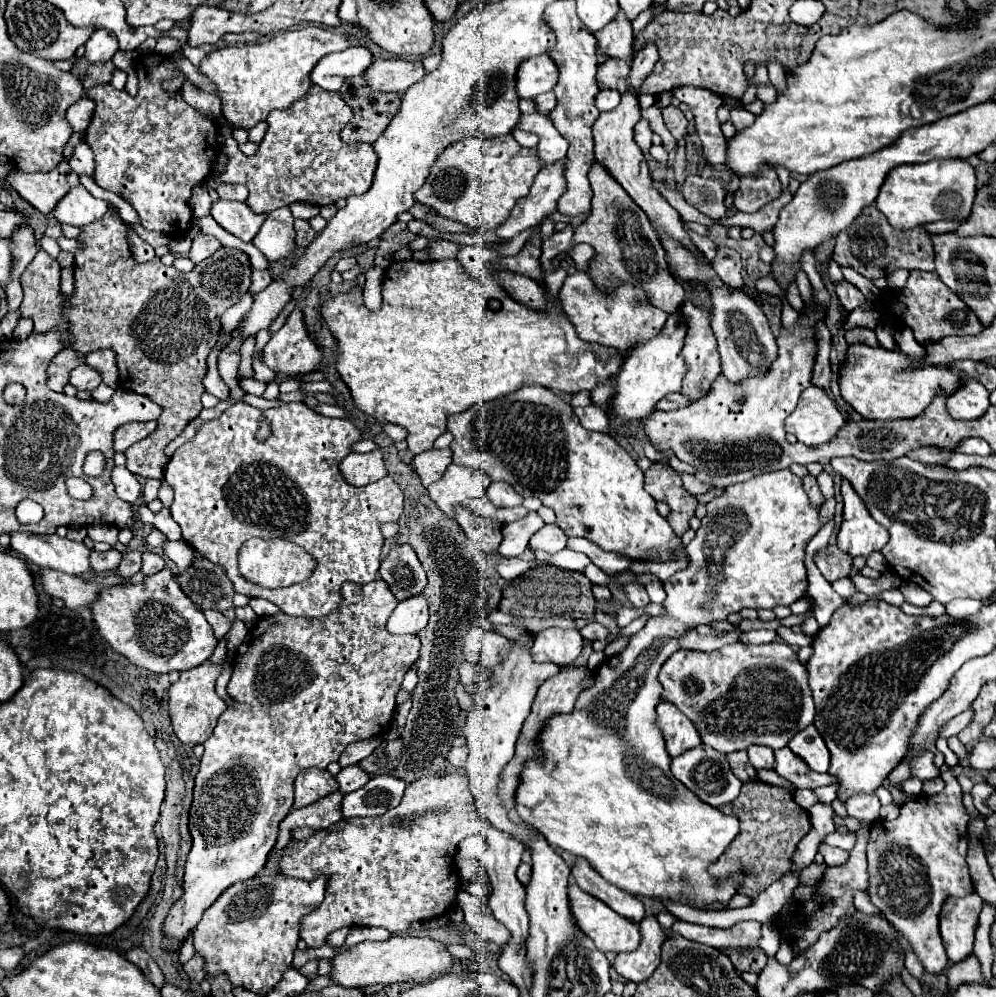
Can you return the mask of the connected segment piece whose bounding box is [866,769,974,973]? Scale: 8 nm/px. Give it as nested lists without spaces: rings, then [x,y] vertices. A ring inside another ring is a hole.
[[[952,769],[946,771],[944,781],[946,781],[946,787],[944,787],[942,793],[938,793],[938,795],[934,795],[934,797],[916,797],[914,801],[902,805],[900,817],[898,817],[898,819],[894,819],[894,821],[876,821],[876,823],[872,825],[872,829],[870,829],[868,851],[866,851],[866,853],[868,853],[868,875],[870,875],[870,901],[882,911],[882,915],[884,915],[890,923],[894,923],[894,927],[896,927],[898,931],[902,931],[902,933],[906,935],[906,939],[910,941],[914,953],[916,953],[918,959],[922,961],[924,969],[930,971],[930,973],[940,973],[940,971],[948,965],[948,955],[946,955],[946,949],[944,945],[942,945],[940,929],[938,929],[938,911],[942,909],[944,899],[950,897],[950,895],[954,895],[954,897],[966,897],[966,895],[970,895],[970,893],[974,891],[972,879],[970,879],[970,873],[968,873],[968,863],[966,863],[966,847],[968,847],[968,813],[966,813],[966,809],[964,809],[964,805],[962,805],[962,789],[960,789],[956,777],[952,775]]]

